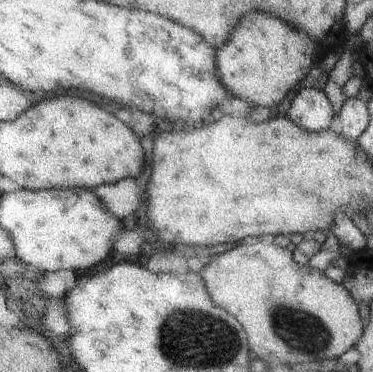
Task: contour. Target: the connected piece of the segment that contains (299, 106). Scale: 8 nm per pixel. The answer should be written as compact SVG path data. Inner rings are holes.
M301 88L292 97L286 117L305 131L317 133L328 129L333 115L333 105L325 92Z

